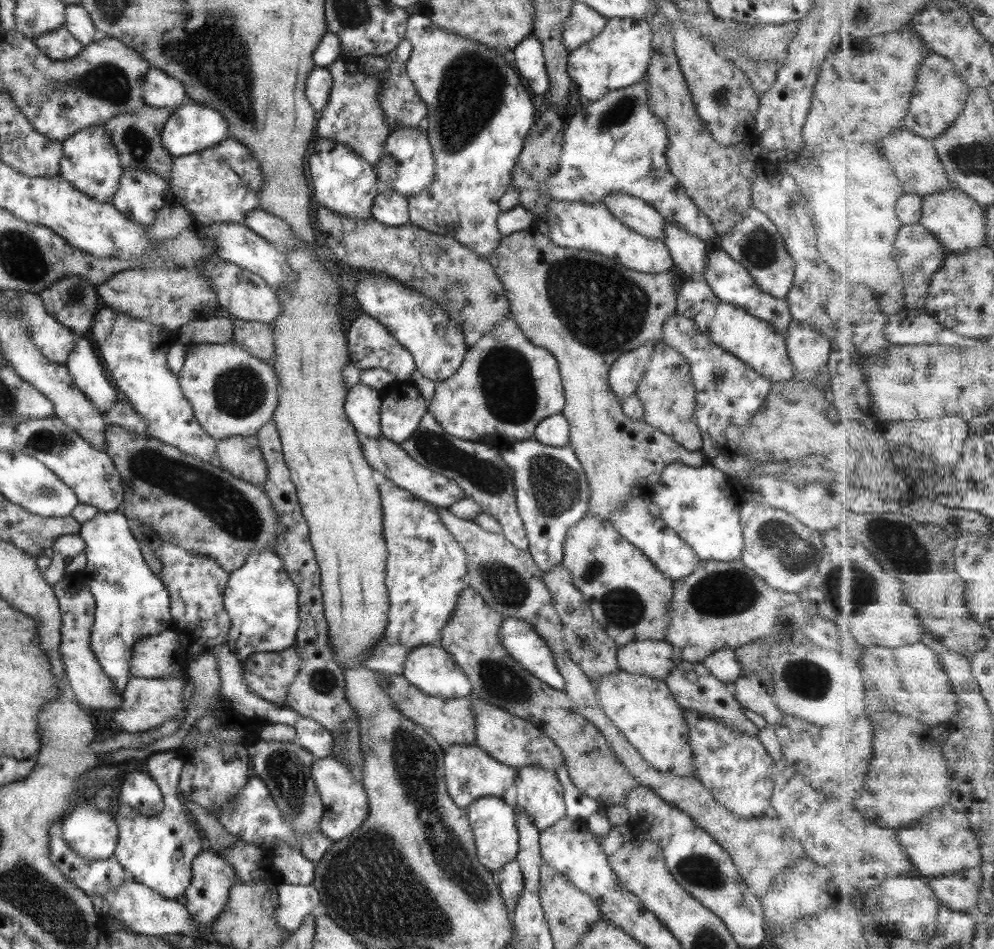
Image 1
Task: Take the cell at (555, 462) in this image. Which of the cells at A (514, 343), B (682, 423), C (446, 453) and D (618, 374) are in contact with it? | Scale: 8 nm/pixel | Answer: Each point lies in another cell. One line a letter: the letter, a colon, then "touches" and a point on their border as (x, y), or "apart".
A: touches (515, 441)
B: apart
C: touches (514, 499)
D: apart

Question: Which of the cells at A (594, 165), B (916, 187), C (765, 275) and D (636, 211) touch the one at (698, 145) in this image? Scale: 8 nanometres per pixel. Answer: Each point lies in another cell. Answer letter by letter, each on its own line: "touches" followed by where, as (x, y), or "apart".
A: touches (666, 163)
B: apart
C: touches (736, 221)
D: apart

